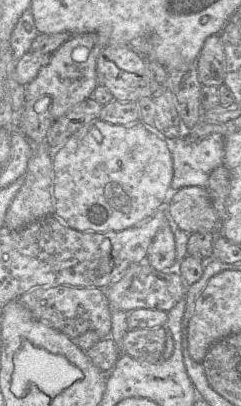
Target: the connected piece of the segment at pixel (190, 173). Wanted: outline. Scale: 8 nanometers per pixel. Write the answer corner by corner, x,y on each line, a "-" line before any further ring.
211,134
198,143
186,143
181,137
165,139
173,159
171,190
189,186
206,188
211,172
224,164
224,138

